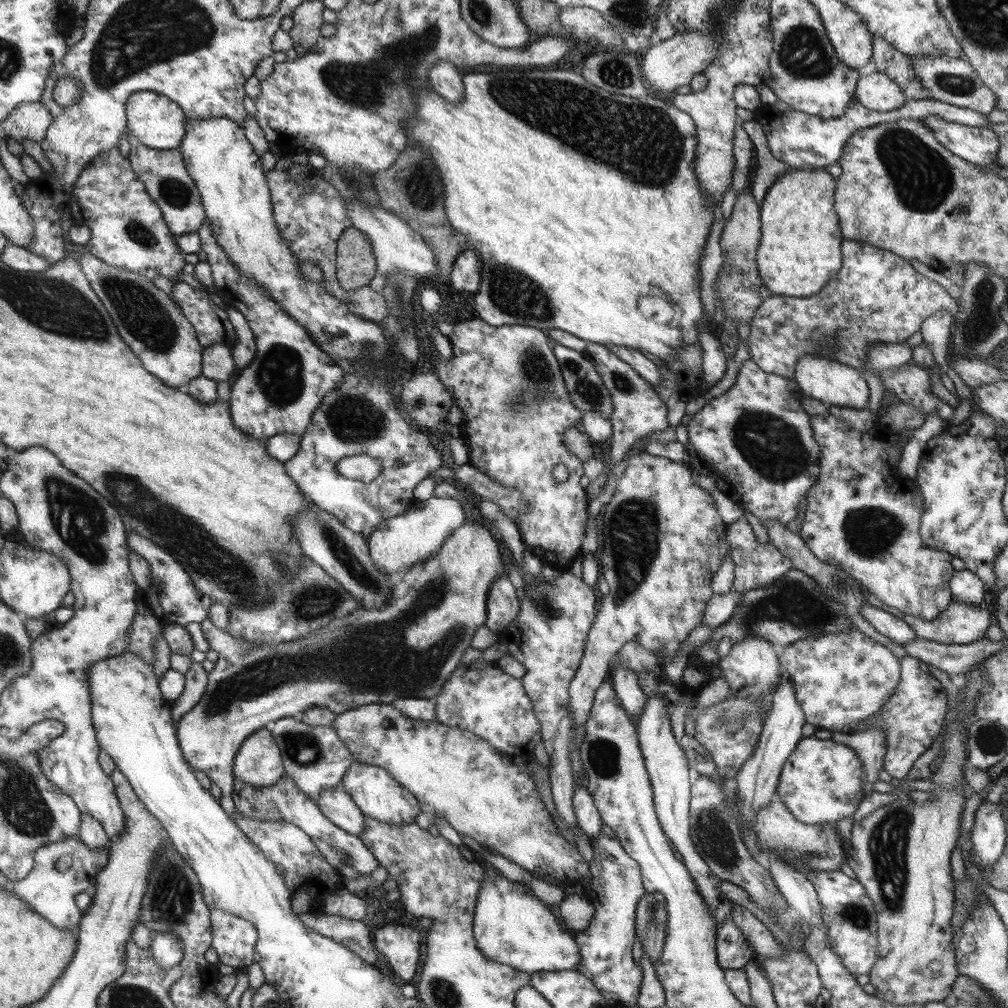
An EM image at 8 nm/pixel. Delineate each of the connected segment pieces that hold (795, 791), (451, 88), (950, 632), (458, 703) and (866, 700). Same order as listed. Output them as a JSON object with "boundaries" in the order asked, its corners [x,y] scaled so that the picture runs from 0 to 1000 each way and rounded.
{"boundaries":[[[[808,729],[796,732],[776,762],[771,778],[774,795],[782,806],[798,817],[823,817],[841,813],[858,792],[853,778],[857,770],[851,749],[840,739],[813,734]]],[[[433,61],[426,69],[425,79],[429,88],[442,99],[453,102],[459,98],[459,74],[456,73],[456,68],[447,62]]],[[[945,595],[937,607],[934,607],[927,615],[917,615],[912,611],[897,609],[895,613],[908,627],[908,631],[925,637],[935,639],[961,640],[962,638],[978,633],[978,625],[982,621],[982,607],[976,601],[964,601],[957,597]]],[[[479,655],[464,659],[457,657],[452,665],[443,671],[438,685],[429,693],[433,715],[468,726],[494,745],[525,746],[537,735],[536,717],[517,674],[504,670],[493,659],[485,659]]],[[[849,622],[836,627],[822,627],[813,631],[803,631],[773,645],[776,665],[783,669],[789,683],[789,691],[798,705],[799,713],[808,721],[827,726],[847,728],[847,722],[885,690],[893,677],[893,654],[881,642],[871,638]]]]}

